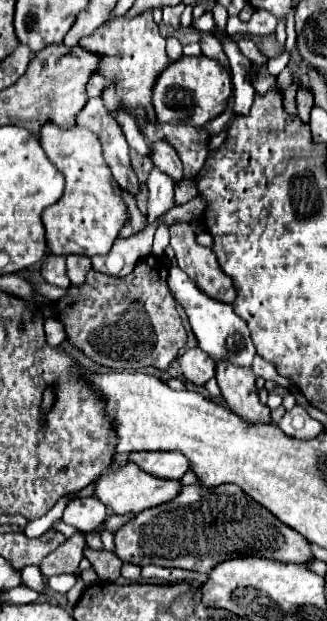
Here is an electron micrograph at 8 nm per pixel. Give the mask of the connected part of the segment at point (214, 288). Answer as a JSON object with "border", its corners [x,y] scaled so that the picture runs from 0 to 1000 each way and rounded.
{"border":[[[532,357],[520,364],[520,396],[538,406],[544,428],[606,454],[642,480],[709,490],[722,483],[722,467],[709,451],[679,438],[648,399],[612,396],[599,390],[599,374],[569,357]]]}

